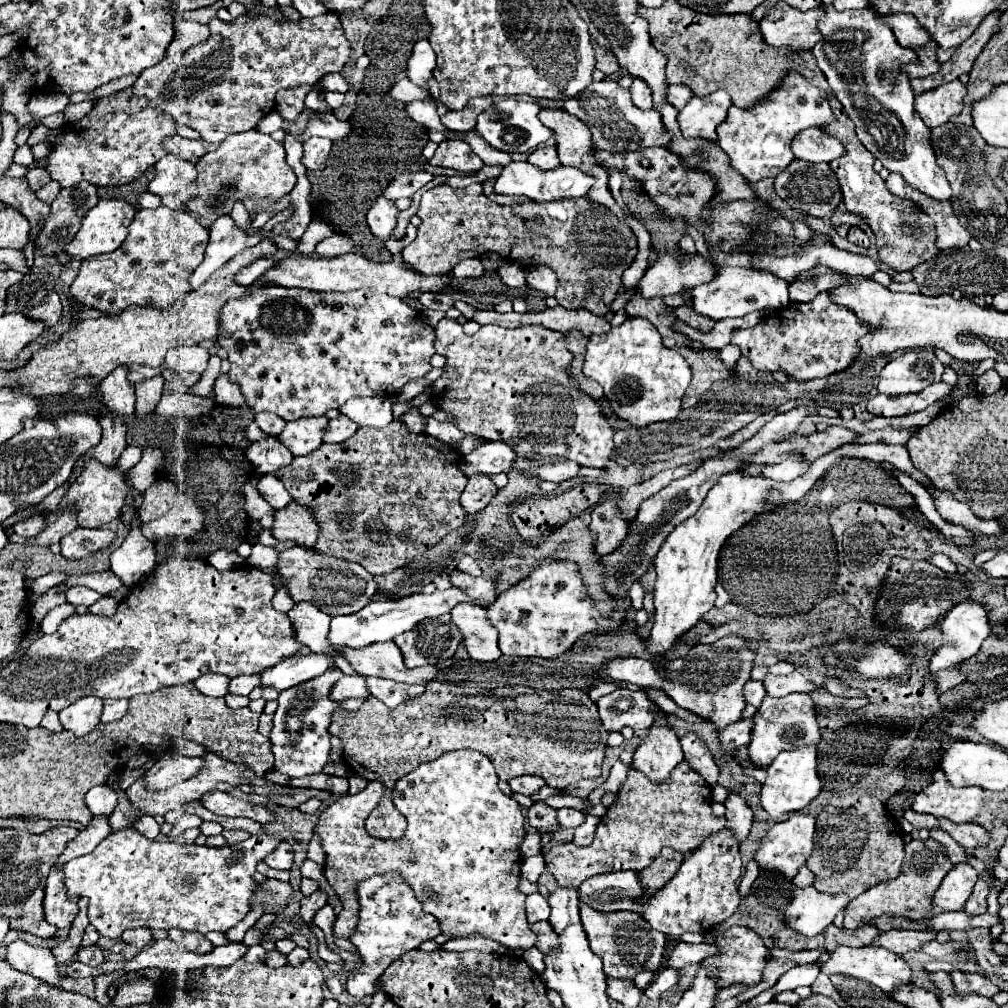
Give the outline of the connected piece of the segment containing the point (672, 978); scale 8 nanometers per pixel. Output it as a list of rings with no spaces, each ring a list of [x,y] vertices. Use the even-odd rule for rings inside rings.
[[[659,968],[655,972],[653,982],[645,988],[645,996],[649,1000],[659,1000],[663,992],[667,992],[669,988],[673,988],[679,982],[679,970],[673,968]]]

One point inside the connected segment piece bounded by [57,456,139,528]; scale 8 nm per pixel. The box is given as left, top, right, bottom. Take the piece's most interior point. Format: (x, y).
(98, 493)

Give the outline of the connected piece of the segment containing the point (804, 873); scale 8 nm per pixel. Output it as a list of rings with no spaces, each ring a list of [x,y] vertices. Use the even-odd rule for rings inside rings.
[[[801,868],[801,870],[799,870],[799,874],[793,878],[793,882],[795,882],[795,886],[799,886],[799,888],[805,888],[805,886],[813,886],[815,878],[813,878],[811,870],[807,870],[807,868]]]

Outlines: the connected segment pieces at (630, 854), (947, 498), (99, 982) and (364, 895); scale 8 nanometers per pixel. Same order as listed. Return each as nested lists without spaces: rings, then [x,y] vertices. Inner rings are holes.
[[[687,760],[677,764],[669,784],[649,784],[641,772],[629,770],[615,804],[607,808],[607,814],[597,826],[595,840],[585,848],[575,846],[573,842],[555,846],[545,856],[545,862],[551,874],[557,876],[559,886],[577,888],[583,880],[595,874],[615,870],[643,870],[659,856],[664,847],[677,852],[691,852],[705,840],[705,836],[721,830],[726,821],[724,816],[717,817],[711,812],[711,786],[699,772],[691,768]]]
[[[933,488],[933,500],[937,506],[937,512],[941,514],[941,518],[953,526],[961,526],[973,534],[999,534],[1001,526],[997,520],[983,520],[979,516],[975,516],[969,508],[967,502],[957,500],[949,490],[937,490]]]
[[[125,971],[102,974],[93,977],[95,983],[95,999],[102,1007],[109,1005],[111,999],[107,995],[108,987],[119,977],[127,974]]]
[[[397,874],[373,876],[363,880],[357,888],[359,894],[359,922],[351,942],[357,946],[363,966],[347,980],[347,992],[355,998],[371,996],[375,992],[375,980],[385,972],[389,964],[399,960],[405,952],[411,952],[425,940],[433,940],[441,930],[437,920],[423,912],[413,890],[401,882]]]

